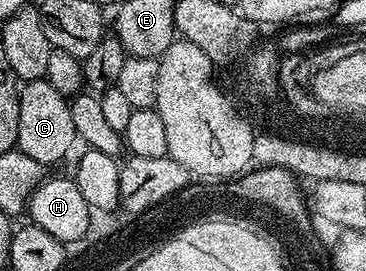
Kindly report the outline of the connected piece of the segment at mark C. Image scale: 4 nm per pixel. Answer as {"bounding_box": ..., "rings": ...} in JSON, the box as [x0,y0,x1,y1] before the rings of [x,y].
{"bounding_box":[16,79,78,167],"rings":[[[41,79],[36,81],[25,81],[19,86],[20,90],[20,102],[18,103],[18,139],[16,140],[19,152],[30,155],[30,159],[34,159],[40,165],[45,167],[51,167],[51,165],[56,165],[68,152],[72,149],[72,144],[77,144],[78,138],[76,132],[74,131],[74,115],[70,115],[70,101],[67,96],[60,94],[54,86],[47,79]]]}

